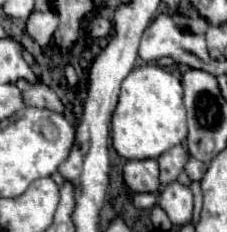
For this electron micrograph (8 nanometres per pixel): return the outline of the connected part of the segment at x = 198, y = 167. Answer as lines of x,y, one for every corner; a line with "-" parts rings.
189,158
191,162
187,162
187,166
185,166
185,172
187,172
187,176
191,178
191,182
195,180
195,182
199,182
203,176
205,176
205,170
207,170
207,164
205,162
201,162
201,160
195,160
195,158

